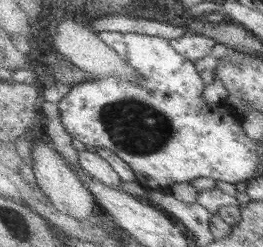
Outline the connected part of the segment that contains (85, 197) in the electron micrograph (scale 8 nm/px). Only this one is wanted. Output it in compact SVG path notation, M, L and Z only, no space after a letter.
M36 141L33 147L32 160L37 184L62 213L78 219L94 215L93 210L95 210L95 203L97 203L95 195L83 181L79 180L72 166L65 161L65 158L55 148Z

